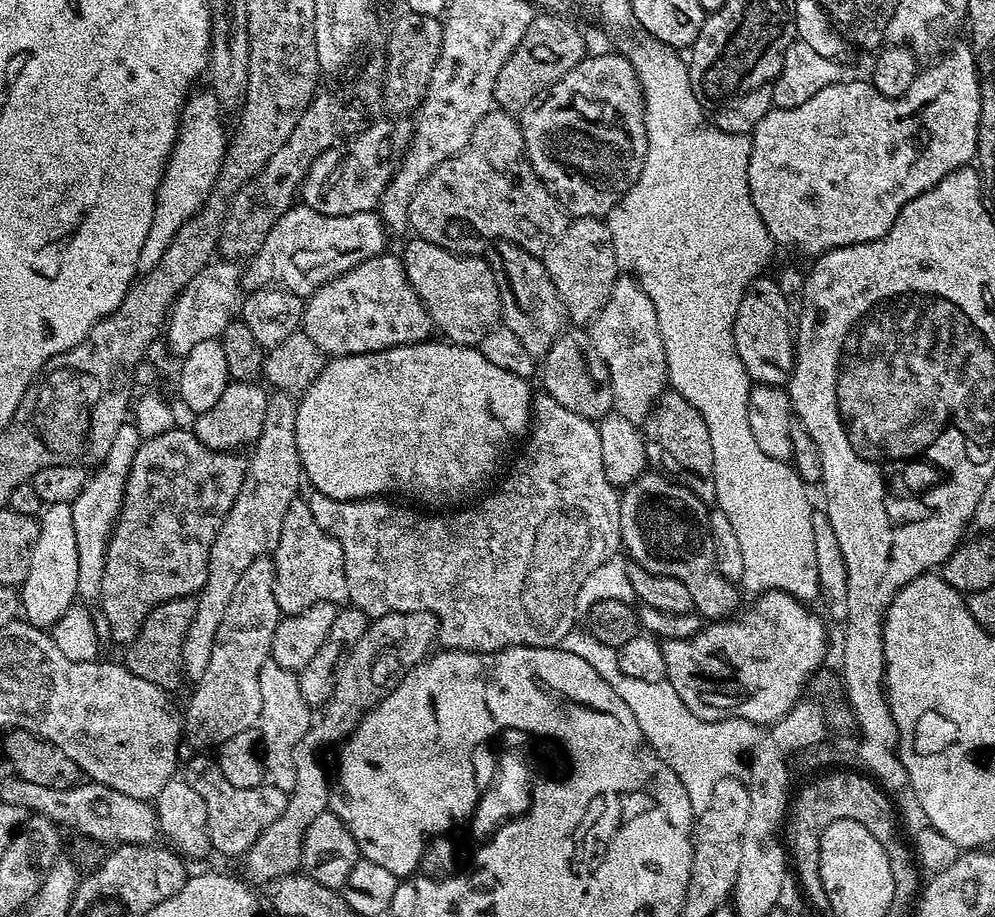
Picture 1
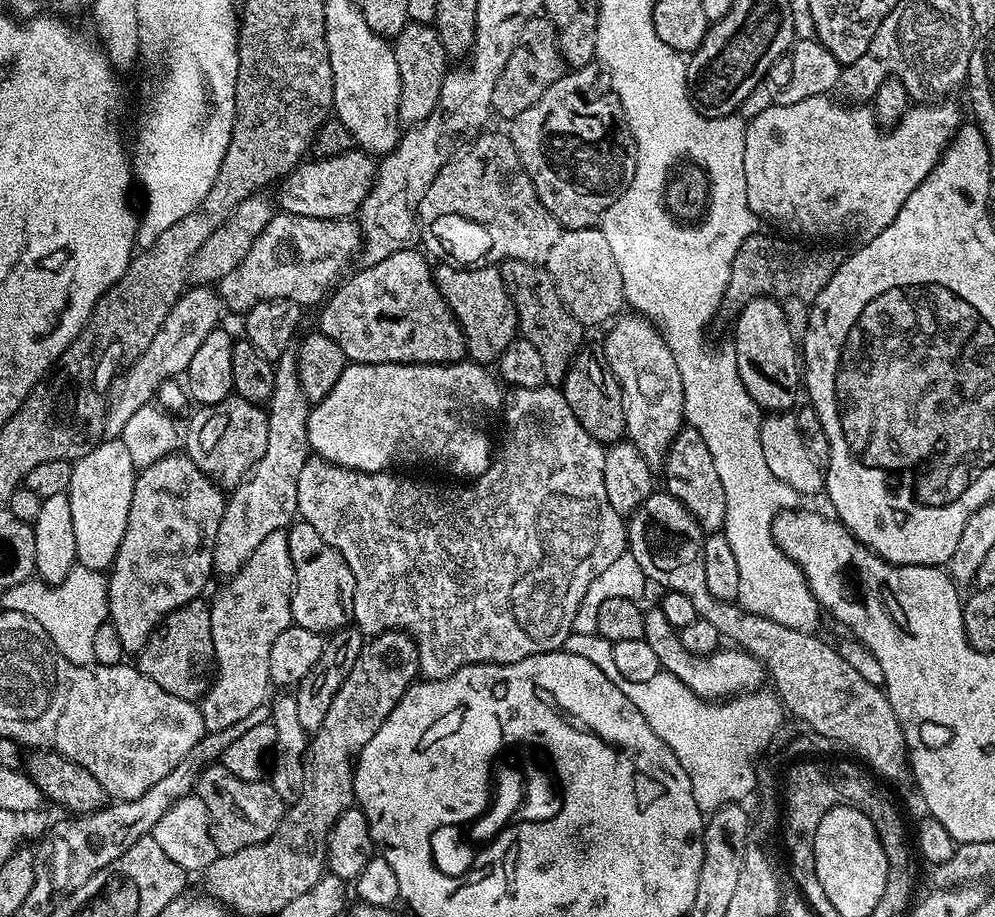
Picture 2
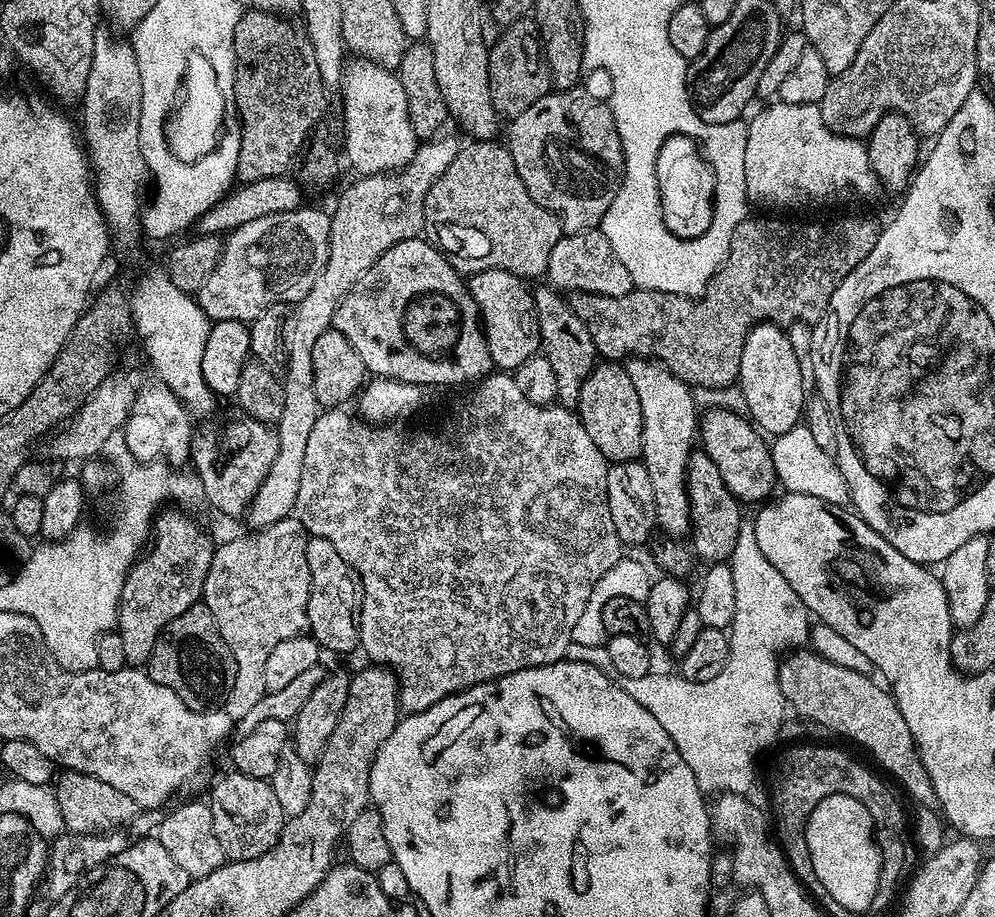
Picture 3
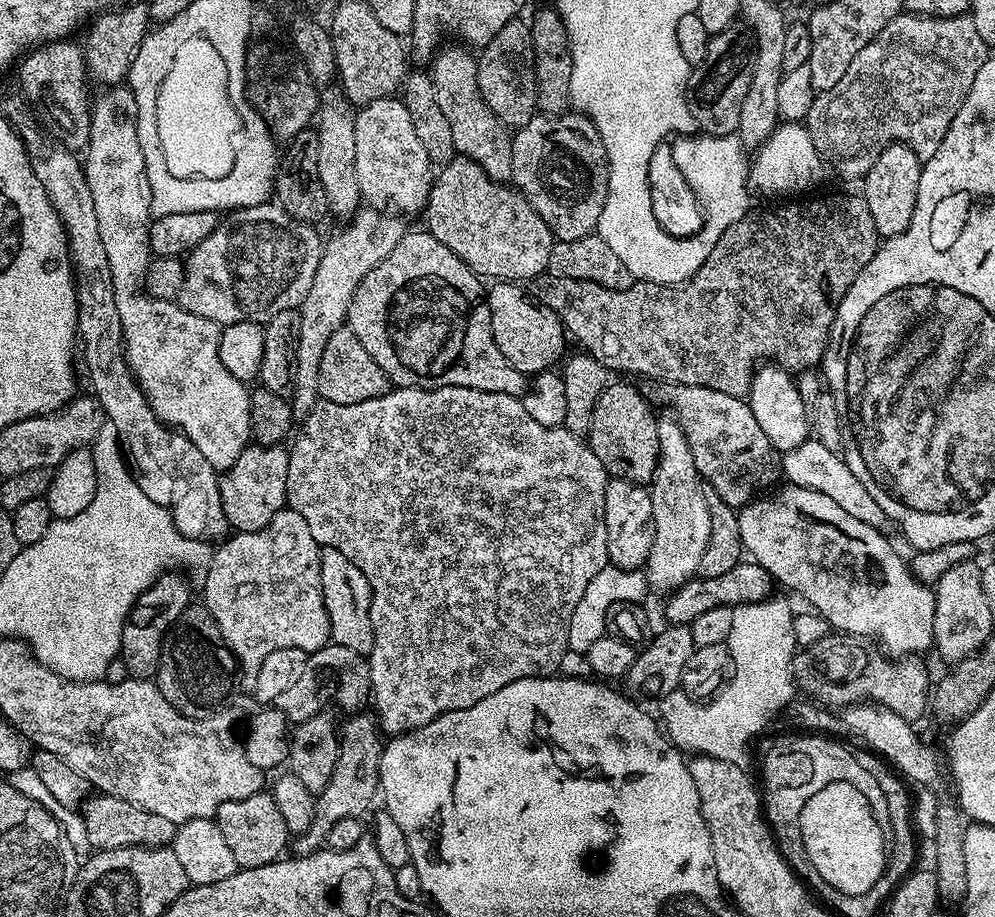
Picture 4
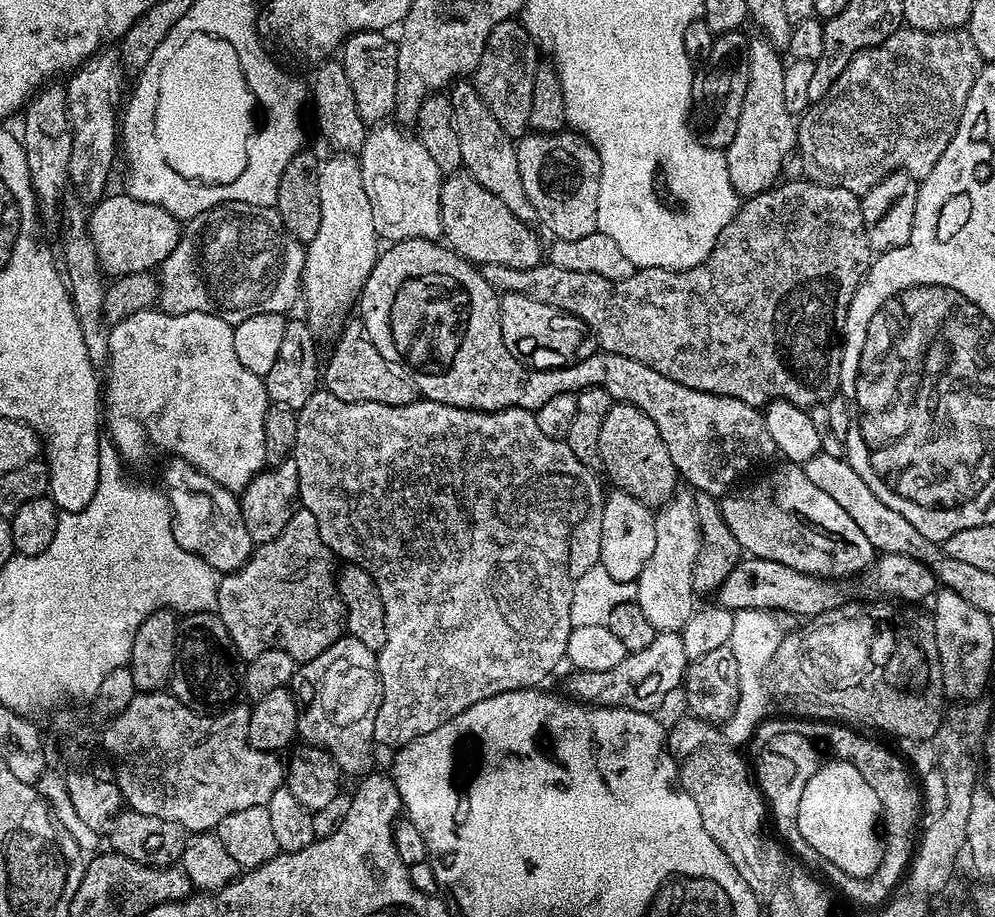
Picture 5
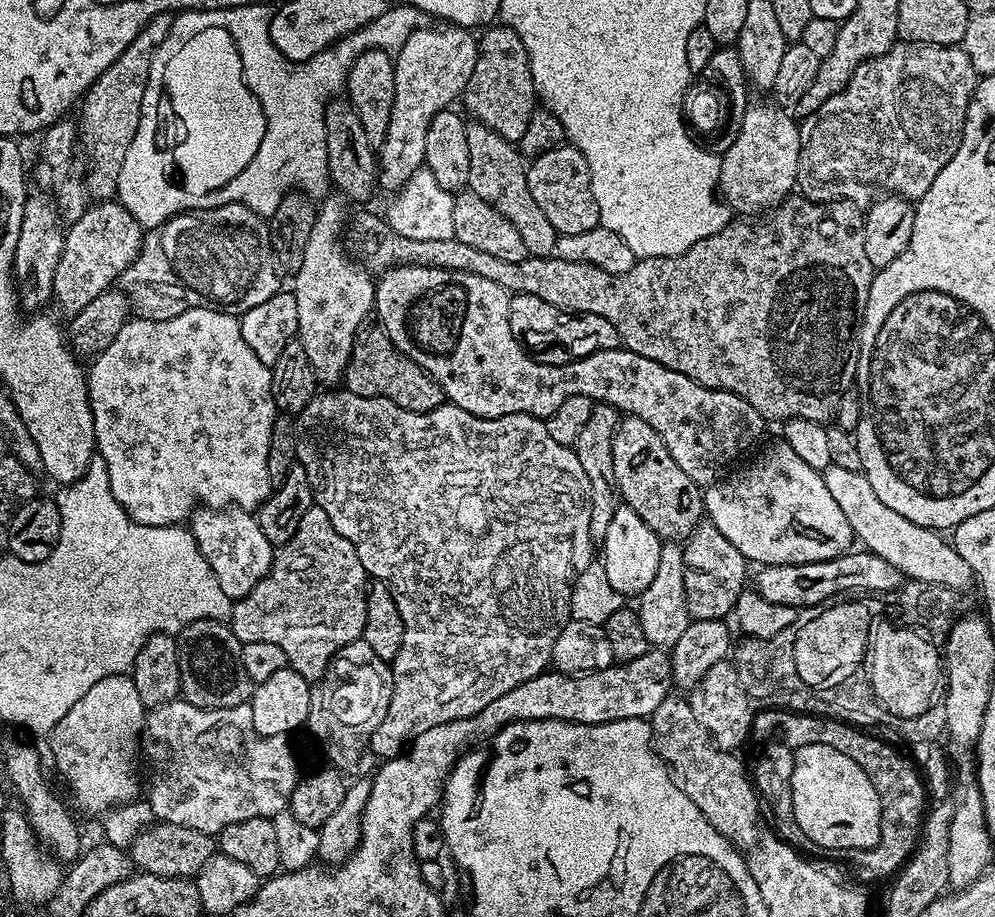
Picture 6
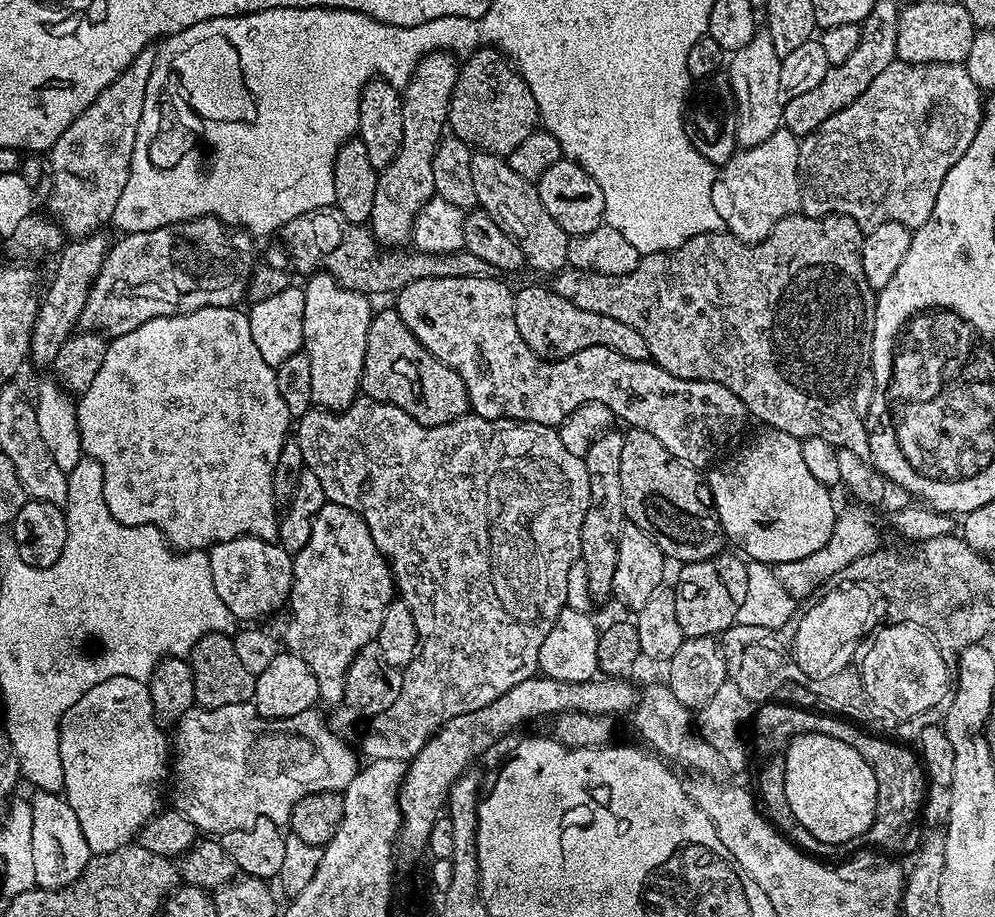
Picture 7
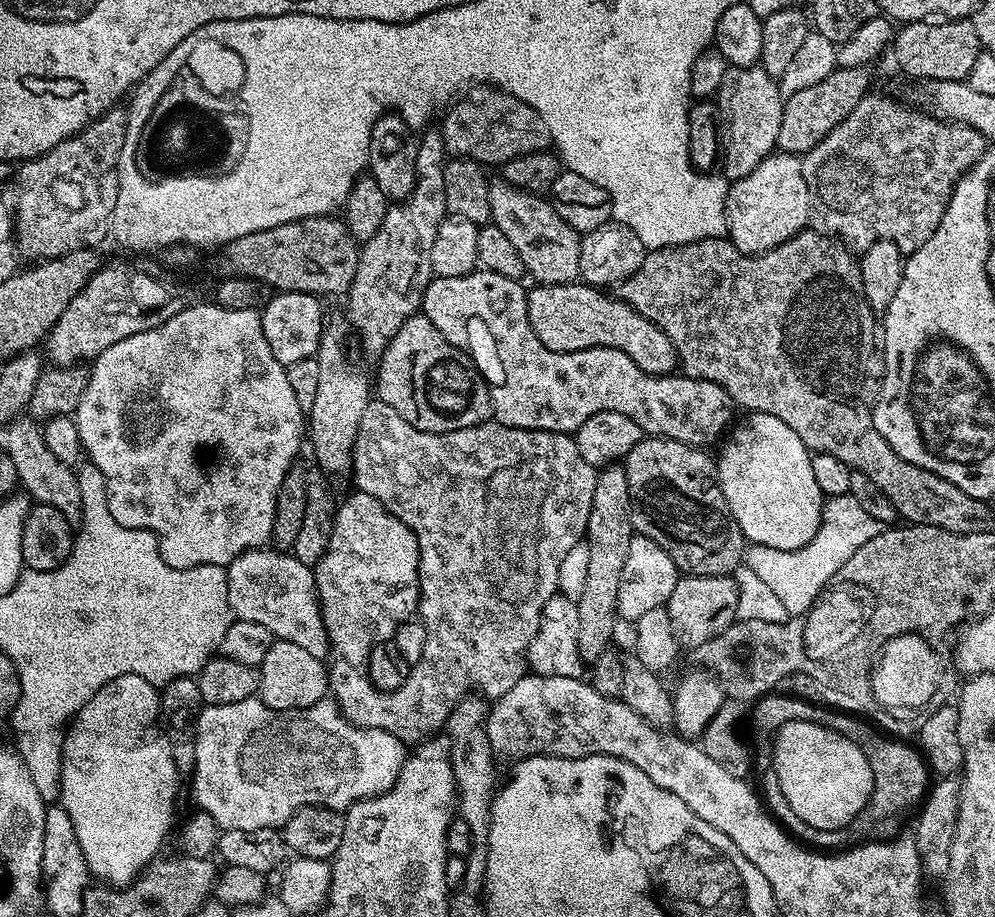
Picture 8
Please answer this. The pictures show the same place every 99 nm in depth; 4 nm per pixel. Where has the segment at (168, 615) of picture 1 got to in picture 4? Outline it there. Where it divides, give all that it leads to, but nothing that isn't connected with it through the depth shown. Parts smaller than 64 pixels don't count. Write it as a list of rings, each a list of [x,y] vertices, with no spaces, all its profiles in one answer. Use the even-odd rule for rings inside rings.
[[[189,603],[188,609],[173,622],[164,635],[164,645],[160,655],[160,665],[154,677],[162,698],[170,702],[184,716],[195,720],[205,720],[213,715],[228,700],[232,683],[238,680],[236,657],[222,638],[214,614],[203,603]]]

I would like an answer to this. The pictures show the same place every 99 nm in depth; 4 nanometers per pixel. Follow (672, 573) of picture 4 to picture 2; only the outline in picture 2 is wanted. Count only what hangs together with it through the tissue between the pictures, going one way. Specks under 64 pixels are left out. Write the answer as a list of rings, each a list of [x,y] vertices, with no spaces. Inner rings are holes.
[[[621,314],[611,321],[602,351],[622,390],[627,439],[642,450],[646,462],[656,470],[663,465],[664,453],[686,424],[682,374],[678,374],[678,362],[674,362],[674,354],[670,354],[659,328],[646,316],[631,315]]]

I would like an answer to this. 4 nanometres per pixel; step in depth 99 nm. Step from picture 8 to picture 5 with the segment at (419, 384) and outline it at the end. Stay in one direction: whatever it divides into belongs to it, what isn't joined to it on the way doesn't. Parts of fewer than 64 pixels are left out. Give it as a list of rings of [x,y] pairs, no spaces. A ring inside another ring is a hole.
[[[358,318],[349,319],[339,329],[336,338],[336,345],[328,361],[322,364],[323,387],[334,394],[334,398],[342,398],[342,402],[382,402],[390,406],[408,404],[417,399],[418,393],[412,384],[412,377],[400,365],[378,354],[378,346],[370,342],[362,321]]]

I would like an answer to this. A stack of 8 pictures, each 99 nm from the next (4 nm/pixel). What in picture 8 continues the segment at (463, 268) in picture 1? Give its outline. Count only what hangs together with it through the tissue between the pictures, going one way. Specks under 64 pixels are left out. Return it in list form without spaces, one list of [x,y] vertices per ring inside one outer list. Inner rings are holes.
[[[583,282],[536,284],[533,289],[528,292],[528,317],[542,346],[555,352],[577,352],[587,348],[622,350],[634,366],[651,376],[667,376],[677,367],[676,348],[664,331],[615,295],[607,296],[607,291]]]

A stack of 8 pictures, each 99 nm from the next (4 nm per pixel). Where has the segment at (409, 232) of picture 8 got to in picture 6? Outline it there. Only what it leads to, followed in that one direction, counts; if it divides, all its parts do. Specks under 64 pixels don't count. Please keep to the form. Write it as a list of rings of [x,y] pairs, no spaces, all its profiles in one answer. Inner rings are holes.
[[[440,22],[435,26],[437,28],[416,28],[414,34],[406,38],[406,42],[394,56],[394,110],[390,110],[390,126],[386,129],[386,138],[378,146],[378,184],[381,189],[385,188],[388,194],[399,192],[401,186],[419,168],[424,167],[426,130],[430,130],[434,114],[449,107],[453,103],[451,100],[459,101],[463,97],[464,87],[466,82],[470,82],[470,74],[474,74],[474,62],[480,53],[477,37],[469,29],[447,22]]]

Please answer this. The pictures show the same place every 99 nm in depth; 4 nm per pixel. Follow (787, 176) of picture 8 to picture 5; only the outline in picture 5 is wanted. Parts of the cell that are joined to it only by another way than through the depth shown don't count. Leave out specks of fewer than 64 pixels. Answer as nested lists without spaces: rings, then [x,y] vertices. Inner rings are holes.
[[[760,34],[749,39],[748,57],[750,74],[746,98],[742,98],[742,114],[738,114],[738,134],[734,134],[734,142],[730,142],[730,146],[723,149],[726,168],[730,170],[730,182],[734,182],[734,190],[744,198],[766,191],[781,179],[789,159],[787,156],[791,152],[793,155],[796,148],[798,127],[797,117],[792,116],[790,110],[786,110],[782,90],[782,81],[786,78],[785,57]]]

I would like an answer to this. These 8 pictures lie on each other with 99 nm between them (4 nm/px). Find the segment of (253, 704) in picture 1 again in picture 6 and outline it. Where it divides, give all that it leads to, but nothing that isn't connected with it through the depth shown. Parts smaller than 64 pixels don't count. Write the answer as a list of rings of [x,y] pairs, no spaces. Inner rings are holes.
[[[315,506],[302,514],[302,522],[298,522],[298,530],[294,530],[294,538],[290,542],[279,545],[272,558],[272,569],[246,594],[235,601],[230,608],[230,627],[232,633],[240,639],[241,645],[250,642],[274,642],[282,646],[288,659],[288,667],[298,670],[302,678],[310,682],[323,681],[328,665],[350,642],[361,639],[366,626],[366,598],[370,583],[367,570],[358,562],[358,550],[350,541],[338,534],[326,518],[326,510]]]

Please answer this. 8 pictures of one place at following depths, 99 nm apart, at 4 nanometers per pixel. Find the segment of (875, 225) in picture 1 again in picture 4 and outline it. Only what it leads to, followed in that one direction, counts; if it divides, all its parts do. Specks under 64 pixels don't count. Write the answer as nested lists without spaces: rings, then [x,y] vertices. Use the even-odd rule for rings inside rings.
[[[781,122],[766,138],[766,142],[755,149],[750,160],[748,182],[753,193],[776,198],[796,198],[807,188],[812,188],[820,180],[822,161],[812,145],[807,127],[800,122]]]

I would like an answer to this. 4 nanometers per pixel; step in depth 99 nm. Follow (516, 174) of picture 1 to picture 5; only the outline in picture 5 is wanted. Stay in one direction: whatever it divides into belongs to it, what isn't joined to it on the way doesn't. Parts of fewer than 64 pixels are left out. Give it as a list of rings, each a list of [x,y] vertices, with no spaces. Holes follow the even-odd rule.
[[[466,170],[444,176],[444,185],[440,188],[440,213],[447,247],[471,264],[483,266],[495,262],[500,266],[514,266],[514,270],[526,270],[542,262],[542,248],[540,252],[540,240],[533,225],[518,218],[506,202],[490,194],[490,190]]]

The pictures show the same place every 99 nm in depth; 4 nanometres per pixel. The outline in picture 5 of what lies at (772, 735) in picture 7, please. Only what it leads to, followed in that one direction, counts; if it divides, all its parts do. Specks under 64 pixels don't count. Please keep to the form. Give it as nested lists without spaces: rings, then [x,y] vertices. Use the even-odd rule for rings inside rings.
[[[772,718],[767,721],[766,728],[769,733],[797,732],[806,739],[828,744],[831,755],[837,760],[845,760],[862,774],[870,782],[870,787],[880,803],[880,818],[882,821],[882,851],[880,853],[880,865],[874,874],[866,878],[860,878],[860,884],[880,884],[880,892],[891,897],[897,891],[896,883],[905,879],[909,864],[912,863],[914,845],[917,843],[918,825],[922,817],[922,788],[912,777],[912,772],[887,748],[876,740],[871,740],[863,731],[849,726],[844,722],[813,722],[808,719],[793,719],[791,724],[784,718]]]

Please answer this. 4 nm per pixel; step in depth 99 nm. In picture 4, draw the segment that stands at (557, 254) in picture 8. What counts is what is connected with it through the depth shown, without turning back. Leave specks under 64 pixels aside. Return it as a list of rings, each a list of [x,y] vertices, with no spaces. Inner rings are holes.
[[[452,42],[449,48],[441,47],[431,61],[430,75],[438,93],[438,106],[442,106],[446,122],[450,122],[457,153],[478,162],[491,180],[508,182],[512,178],[513,133],[498,119],[494,110],[486,106],[486,98],[482,98],[482,90],[478,86],[477,57],[467,51],[471,52],[467,47]]]

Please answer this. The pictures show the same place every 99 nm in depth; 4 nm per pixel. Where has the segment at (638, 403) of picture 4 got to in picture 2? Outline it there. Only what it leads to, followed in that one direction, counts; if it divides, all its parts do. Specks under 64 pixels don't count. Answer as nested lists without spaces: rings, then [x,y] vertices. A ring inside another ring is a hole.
[[[599,347],[581,348],[580,353],[572,359],[572,364],[568,367],[562,391],[566,402],[570,402],[570,410],[574,410],[574,418],[582,422],[586,434],[590,434],[597,442],[605,446],[625,439],[626,414],[622,390],[614,374],[609,370],[604,353]]]

